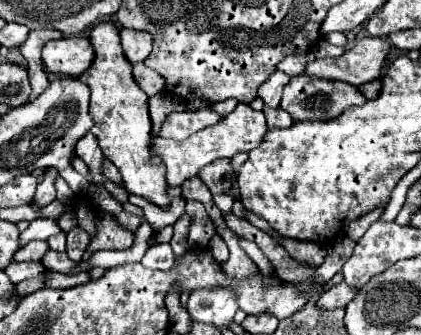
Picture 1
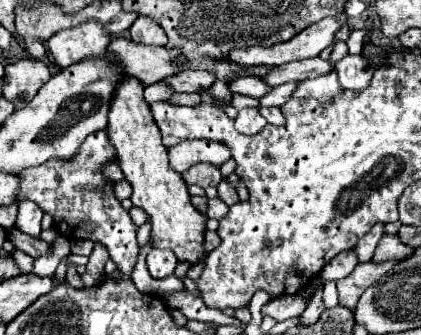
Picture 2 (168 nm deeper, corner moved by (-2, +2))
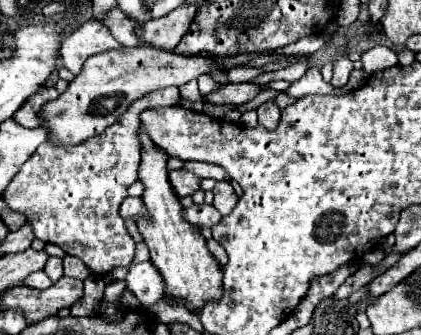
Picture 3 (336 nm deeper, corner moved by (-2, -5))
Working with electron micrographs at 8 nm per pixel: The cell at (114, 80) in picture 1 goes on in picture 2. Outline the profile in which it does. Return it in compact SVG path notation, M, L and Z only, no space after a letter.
M127 77L121 81L121 85L115 91L115 99L111 101L111 111L109 111L109 125L105 129L109 133L111 143L117 149L117 161L121 171L125 173L125 179L131 183L133 187L133 195L131 195L131 203L133 207L139 207L147 213L149 223L151 223L151 245L157 249L171 249L177 255L179 263L189 263L189 267L203 263L207 251L203 247L205 243L205 217L191 205L189 201L189 191L187 191L187 183L183 181L183 177L179 173L175 173L169 167L169 159L167 159L167 147L161 141L161 131L155 125L149 105L147 101L143 101L143 85L133 79Z

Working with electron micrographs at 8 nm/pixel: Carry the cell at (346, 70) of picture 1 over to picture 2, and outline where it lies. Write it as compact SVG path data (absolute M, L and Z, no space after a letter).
M311 57L307 61L291 61L287 65L279 65L271 69L267 75L261 75L261 79L271 85L283 85L289 81L305 81L305 79L315 79L319 75L325 75L333 71L333 65L321 57Z

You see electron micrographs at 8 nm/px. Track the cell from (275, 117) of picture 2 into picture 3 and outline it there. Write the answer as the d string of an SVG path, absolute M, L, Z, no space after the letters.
M269 100L269 102L265 102L257 108L257 116L259 116L259 126L263 126L267 130L275 130L277 124L279 124L281 110Z

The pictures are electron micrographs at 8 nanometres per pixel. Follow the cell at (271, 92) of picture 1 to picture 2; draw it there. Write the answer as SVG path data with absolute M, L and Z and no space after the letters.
M241 77L241 79L235 79L231 81L229 85L229 91L235 95L235 93L241 93L241 95L249 95L249 97L265 97L271 87L265 85L263 81L259 81L259 77Z

